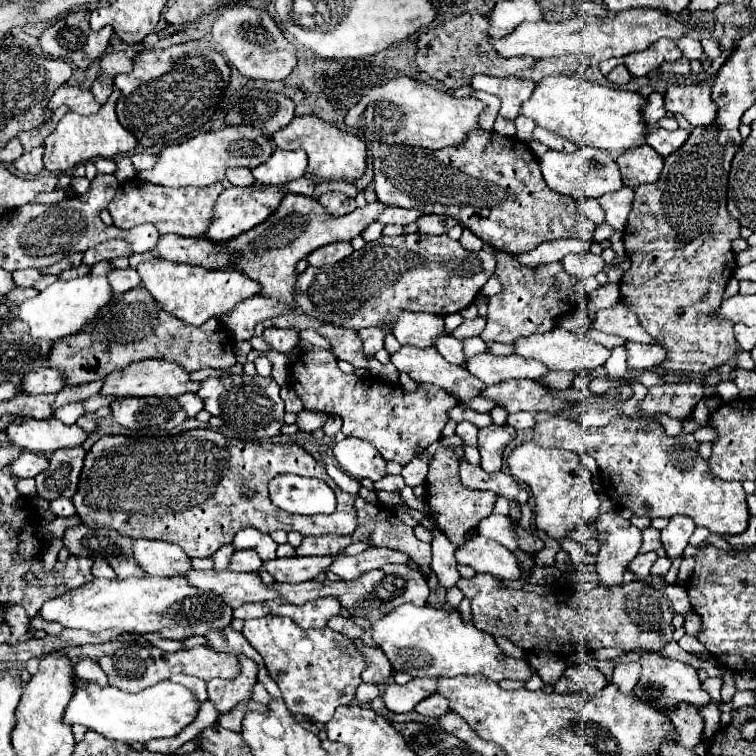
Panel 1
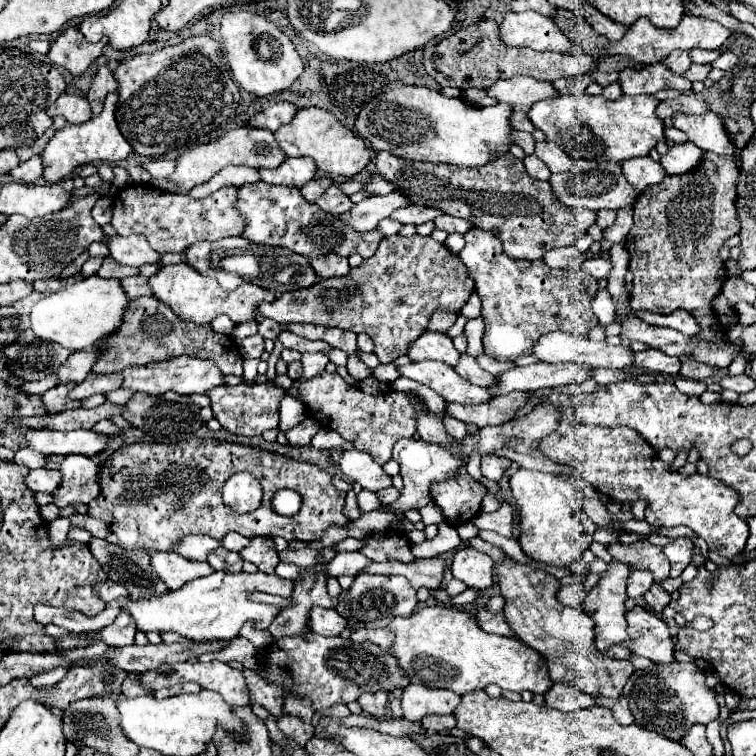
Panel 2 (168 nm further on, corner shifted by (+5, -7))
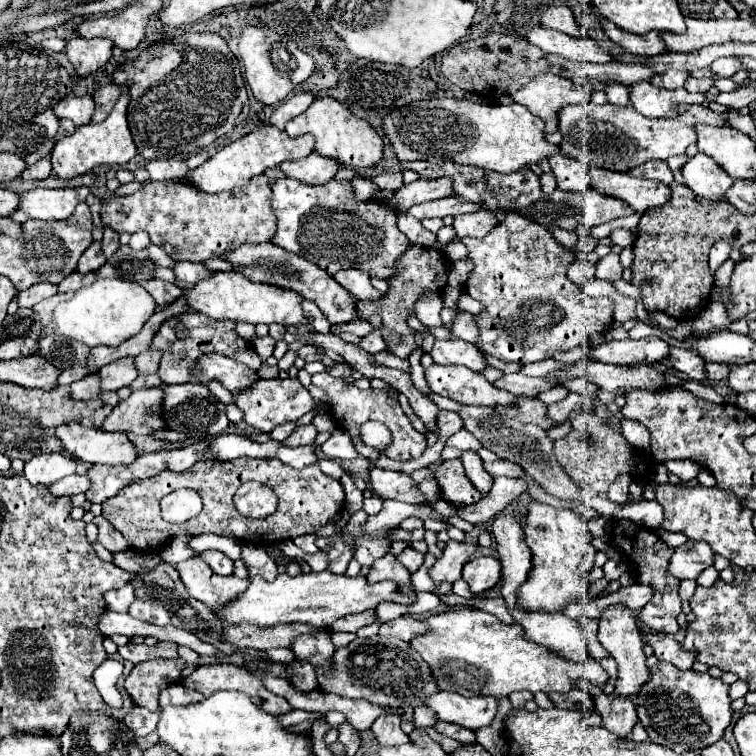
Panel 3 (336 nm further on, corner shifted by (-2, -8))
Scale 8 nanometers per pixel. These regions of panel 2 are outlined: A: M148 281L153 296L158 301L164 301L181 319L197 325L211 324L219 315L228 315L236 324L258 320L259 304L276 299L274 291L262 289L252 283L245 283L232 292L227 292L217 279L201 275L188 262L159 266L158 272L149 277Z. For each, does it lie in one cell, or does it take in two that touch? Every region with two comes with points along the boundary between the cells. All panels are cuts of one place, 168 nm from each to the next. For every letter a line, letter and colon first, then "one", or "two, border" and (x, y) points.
A: one

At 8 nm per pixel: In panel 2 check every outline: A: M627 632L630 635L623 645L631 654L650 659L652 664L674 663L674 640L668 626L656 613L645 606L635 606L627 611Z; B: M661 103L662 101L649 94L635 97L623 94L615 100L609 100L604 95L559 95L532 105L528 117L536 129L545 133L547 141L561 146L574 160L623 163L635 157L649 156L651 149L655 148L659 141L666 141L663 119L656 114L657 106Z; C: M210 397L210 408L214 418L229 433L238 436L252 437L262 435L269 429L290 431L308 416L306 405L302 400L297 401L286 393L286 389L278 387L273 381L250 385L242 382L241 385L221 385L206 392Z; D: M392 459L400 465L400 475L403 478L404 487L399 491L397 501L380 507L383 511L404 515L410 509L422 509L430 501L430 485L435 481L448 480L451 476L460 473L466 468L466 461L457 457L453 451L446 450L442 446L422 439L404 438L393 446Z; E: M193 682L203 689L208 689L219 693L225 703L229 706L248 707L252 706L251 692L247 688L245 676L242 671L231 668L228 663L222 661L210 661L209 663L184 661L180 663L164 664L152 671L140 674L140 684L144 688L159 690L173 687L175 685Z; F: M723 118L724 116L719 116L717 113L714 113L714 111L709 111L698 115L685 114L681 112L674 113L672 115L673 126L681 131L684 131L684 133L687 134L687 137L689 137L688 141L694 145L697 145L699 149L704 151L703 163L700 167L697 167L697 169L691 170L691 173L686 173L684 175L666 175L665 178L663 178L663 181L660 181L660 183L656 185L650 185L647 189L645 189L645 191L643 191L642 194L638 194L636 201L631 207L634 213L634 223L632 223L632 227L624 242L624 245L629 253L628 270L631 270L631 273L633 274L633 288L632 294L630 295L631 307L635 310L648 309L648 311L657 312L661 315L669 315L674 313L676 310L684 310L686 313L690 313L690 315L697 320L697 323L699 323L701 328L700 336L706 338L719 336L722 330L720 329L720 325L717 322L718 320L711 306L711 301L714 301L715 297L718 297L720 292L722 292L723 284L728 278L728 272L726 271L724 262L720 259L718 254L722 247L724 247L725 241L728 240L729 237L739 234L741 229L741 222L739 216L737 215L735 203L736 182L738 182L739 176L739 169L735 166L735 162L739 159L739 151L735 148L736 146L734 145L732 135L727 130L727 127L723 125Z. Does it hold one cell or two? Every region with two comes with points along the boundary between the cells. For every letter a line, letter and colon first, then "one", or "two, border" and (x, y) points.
A: one
B: one
C: two, border (287, 395), (279, 403), (278, 428)
D: one
E: one
F: two, border (704, 152), (710, 151), (719, 155), (738, 155)

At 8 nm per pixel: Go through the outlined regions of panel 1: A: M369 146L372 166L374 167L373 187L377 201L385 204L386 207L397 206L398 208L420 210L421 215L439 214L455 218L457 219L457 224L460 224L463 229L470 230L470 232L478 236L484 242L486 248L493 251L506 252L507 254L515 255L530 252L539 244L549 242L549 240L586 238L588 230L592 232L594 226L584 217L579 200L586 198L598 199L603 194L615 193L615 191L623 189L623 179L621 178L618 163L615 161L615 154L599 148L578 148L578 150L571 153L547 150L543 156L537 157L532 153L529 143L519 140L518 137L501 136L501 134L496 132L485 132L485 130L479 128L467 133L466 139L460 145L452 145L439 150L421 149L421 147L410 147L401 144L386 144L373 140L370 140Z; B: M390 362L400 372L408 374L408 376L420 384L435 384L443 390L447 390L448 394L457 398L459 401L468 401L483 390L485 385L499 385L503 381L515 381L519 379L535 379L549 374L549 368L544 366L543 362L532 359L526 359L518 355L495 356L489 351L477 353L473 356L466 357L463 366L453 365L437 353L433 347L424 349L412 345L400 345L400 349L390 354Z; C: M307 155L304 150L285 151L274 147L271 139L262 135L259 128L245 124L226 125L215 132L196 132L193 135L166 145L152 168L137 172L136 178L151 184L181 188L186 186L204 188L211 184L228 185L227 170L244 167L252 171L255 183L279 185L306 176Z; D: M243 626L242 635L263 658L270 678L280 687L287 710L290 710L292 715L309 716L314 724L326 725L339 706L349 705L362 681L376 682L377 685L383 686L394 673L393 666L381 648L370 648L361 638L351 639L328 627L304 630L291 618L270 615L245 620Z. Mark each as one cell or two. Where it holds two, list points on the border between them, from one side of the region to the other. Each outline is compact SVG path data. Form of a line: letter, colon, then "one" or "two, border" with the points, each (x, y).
A: two, border (539, 157), (538, 165), (545, 184), (557, 193), (572, 196), (578, 201)
B: two, border (462, 367), (475, 375), (484, 385)
C: two, border (274, 147), (271, 154), (251, 170)
D: two, border (353, 639), (352, 642), (366, 664), (360, 673), (363, 680)

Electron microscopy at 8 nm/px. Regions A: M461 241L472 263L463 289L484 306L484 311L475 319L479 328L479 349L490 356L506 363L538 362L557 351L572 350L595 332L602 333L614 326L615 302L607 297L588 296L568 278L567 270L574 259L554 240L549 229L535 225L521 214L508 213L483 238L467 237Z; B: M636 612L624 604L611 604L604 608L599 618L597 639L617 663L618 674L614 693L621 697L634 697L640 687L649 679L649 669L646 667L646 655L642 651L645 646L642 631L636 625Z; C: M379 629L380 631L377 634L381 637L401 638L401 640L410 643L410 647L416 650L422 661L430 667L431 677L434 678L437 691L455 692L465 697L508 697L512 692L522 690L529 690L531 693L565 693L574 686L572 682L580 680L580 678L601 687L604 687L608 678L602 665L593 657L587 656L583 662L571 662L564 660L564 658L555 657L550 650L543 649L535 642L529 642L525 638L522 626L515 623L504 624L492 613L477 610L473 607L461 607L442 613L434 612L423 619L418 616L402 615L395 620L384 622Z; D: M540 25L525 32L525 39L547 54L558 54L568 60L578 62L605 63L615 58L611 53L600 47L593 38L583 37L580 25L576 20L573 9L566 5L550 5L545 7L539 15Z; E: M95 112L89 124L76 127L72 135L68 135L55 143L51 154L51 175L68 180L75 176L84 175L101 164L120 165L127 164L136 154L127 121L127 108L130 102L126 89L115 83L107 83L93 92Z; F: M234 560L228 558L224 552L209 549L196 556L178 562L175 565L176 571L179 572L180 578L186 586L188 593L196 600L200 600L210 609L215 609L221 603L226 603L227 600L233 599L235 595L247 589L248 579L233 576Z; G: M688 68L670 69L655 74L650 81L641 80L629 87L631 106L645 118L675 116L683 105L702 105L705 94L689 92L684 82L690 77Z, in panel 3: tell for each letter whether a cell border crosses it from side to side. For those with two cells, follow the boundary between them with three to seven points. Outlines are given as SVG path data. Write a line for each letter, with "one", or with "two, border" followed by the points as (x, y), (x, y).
A: one
B: one
C: two, border (422, 619), (426, 626), (426, 631), (415, 634), (409, 641)
D: two, border (540, 25), (552, 27), (569, 35), (582, 37)
E: two, border (125, 89), (118, 96), (113, 107), (103, 120), (98, 122), (91, 121)
F: two, border (201, 556), (201, 559), (213, 571), (222, 575), (232, 575)
G: two, border (648, 81), (657, 87), (666, 87), (668, 89), (683, 87)

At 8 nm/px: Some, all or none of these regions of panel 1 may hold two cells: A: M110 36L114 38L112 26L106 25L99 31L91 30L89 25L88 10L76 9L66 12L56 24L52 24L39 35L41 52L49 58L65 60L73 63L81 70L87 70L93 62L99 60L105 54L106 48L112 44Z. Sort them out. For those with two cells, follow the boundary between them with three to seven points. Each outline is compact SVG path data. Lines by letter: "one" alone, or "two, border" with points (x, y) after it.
A: one

